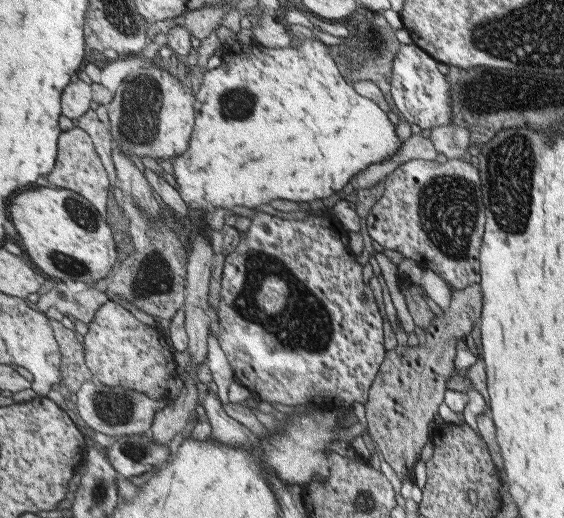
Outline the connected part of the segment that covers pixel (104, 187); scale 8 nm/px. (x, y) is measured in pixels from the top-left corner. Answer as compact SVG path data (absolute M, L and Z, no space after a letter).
M75 127L62 134L59 140L60 155L58 165L48 178L59 187L69 188L91 198L95 206L104 214L109 206L109 196L111 196L111 175L105 168L103 157L99 154L98 146L95 145L94 138L81 127Z

